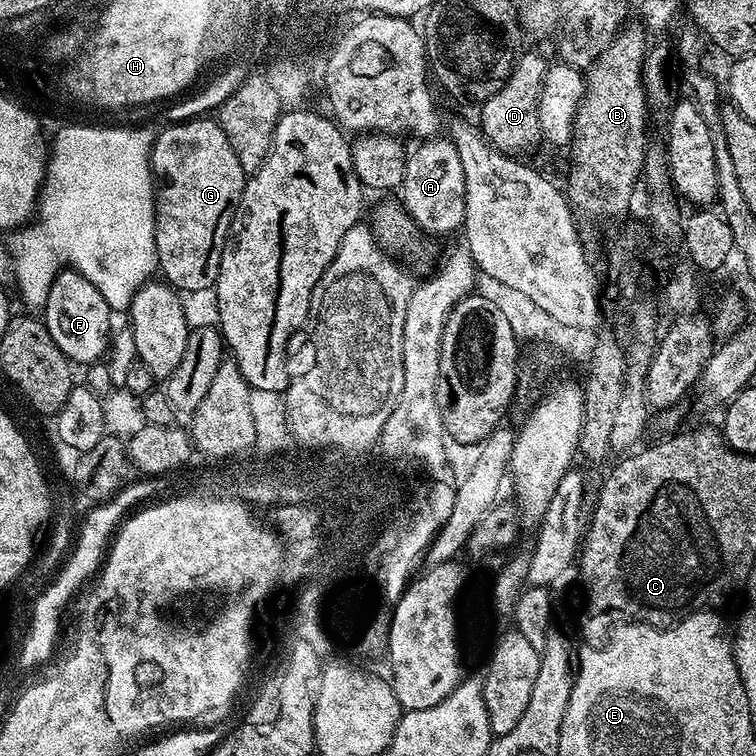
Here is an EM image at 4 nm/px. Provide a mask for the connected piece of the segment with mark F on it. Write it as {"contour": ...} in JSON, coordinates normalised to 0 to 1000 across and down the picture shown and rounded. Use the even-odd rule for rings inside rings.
{"contour":[[[81,357],[74,364],[66,381],[63,398],[56,409],[56,422],[61,437],[66,437],[66,447],[71,447],[71,452],[77,452],[77,463],[82,463],[82,468],[101,484],[126,481],[144,464],[146,446],[151,439],[148,418],[151,418],[151,409],[143,403],[140,394],[135,394],[130,378],[124,378],[124,373],[119,373],[110,362],[99,357]]]}

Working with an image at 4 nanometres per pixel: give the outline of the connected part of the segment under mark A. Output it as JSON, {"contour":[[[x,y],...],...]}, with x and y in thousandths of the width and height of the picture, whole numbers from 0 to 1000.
{"contour":[[[561,183],[554,187],[550,197],[538,202],[536,233],[532,245],[532,269],[545,284],[550,298],[567,313],[587,312],[610,300],[616,283],[616,230],[612,229],[611,209],[606,206],[603,190],[595,183]]]}

